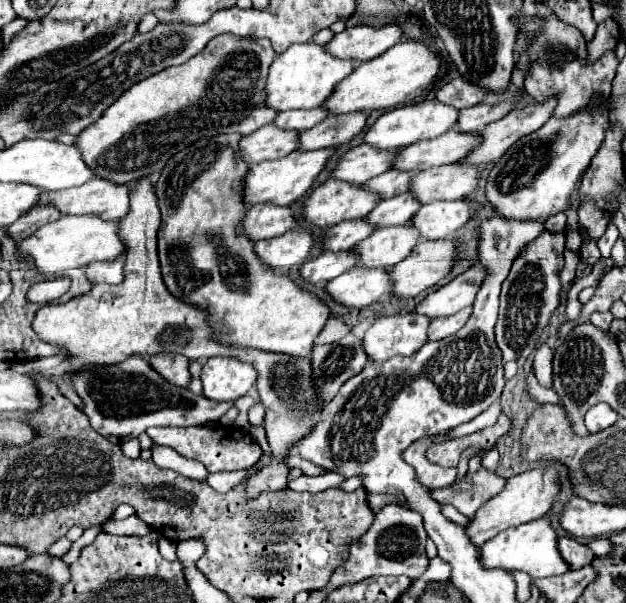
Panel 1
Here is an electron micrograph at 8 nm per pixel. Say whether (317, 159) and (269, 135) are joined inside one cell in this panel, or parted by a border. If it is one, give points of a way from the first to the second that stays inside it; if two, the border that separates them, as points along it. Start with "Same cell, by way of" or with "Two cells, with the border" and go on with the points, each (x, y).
Two cells, with the border (250, 166), (259, 164), (260, 162), (265, 162), (266, 160), (275, 160), (278, 158), (283, 158), (284, 156), (290, 154), (290, 152), (299, 149)

